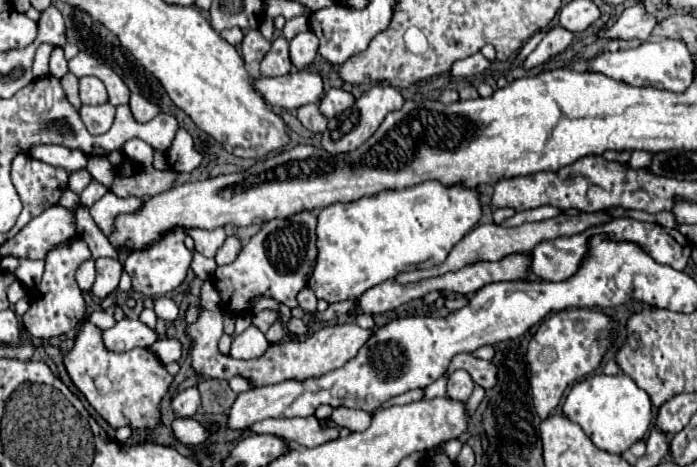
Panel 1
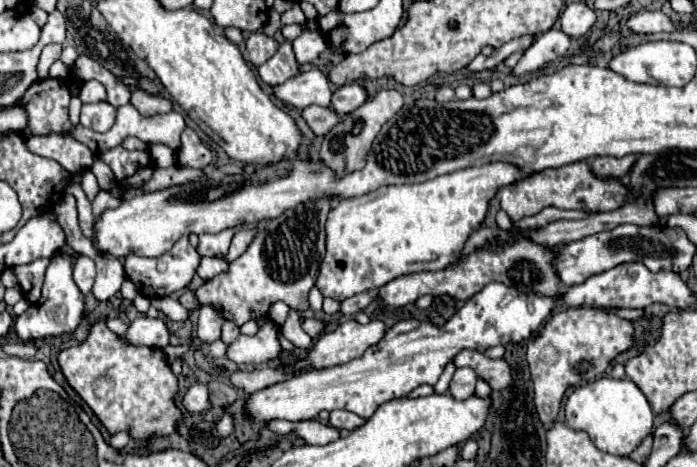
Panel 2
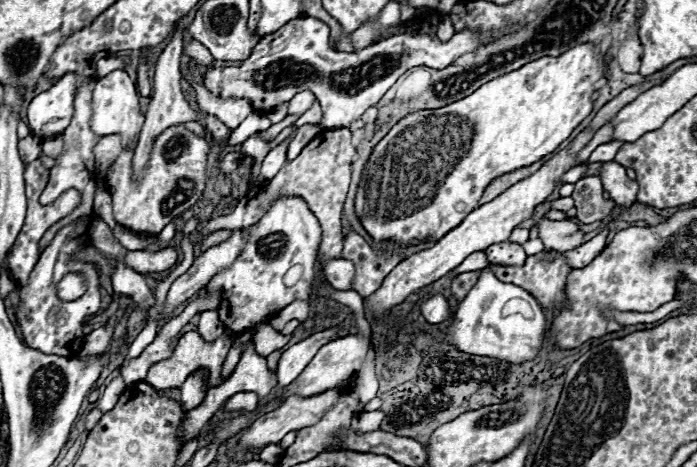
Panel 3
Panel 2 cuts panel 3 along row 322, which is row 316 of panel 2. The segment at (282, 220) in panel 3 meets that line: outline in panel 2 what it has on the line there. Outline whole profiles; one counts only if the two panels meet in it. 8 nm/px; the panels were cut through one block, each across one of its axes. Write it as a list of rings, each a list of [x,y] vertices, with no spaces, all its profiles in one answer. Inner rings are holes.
[[[328,198],[304,202],[294,210],[284,212],[282,216],[268,222],[268,226],[258,232],[246,252],[228,264],[228,270],[204,282],[196,296],[202,304],[214,306],[226,320],[234,320],[242,326],[248,320],[266,316],[270,304],[276,300],[286,302],[290,308],[304,312],[308,310],[308,292],[316,282],[320,262],[326,254],[324,246],[324,224],[332,208]]]

